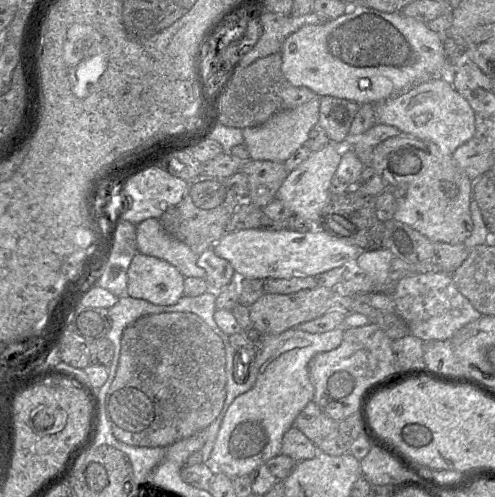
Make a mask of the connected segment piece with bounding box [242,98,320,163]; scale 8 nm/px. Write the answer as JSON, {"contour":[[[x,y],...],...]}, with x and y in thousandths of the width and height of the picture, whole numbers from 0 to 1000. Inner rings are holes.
{"contour":[[[632,199],[594,219],[566,223],[531,249],[489,262],[493,286],[507,322],[537,322],[574,328],[622,280],[628,260],[644,241],[644,199]]]}

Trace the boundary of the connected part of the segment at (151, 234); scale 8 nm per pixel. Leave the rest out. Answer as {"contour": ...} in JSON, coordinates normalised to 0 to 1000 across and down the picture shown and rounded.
{"contour":[[[301,439],[275,453],[279,507],[315,517],[356,537],[372,557],[414,561],[396,513],[374,489],[333,467],[321,441]]]}

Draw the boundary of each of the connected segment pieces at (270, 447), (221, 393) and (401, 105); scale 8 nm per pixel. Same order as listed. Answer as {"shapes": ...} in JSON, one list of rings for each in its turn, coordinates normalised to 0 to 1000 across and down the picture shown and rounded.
{"shapes":[[[[693,654],[655,670],[622,670],[592,660],[560,674],[537,674],[529,696],[515,704],[519,767],[513,779],[477,799],[463,817],[424,915],[424,936],[436,950],[451,950],[465,962],[503,958],[523,938],[568,913],[570,881],[594,859],[594,849],[614,819],[634,803],[634,777],[626,763],[624,728],[640,712],[681,700],[697,670]]],[[[333,628],[283,638],[259,654],[244,674],[244,714],[230,767],[214,795],[214,835],[228,875],[246,891],[277,899],[339,899],[410,869],[442,837],[457,803],[457,708],[448,682],[396,632]]],[[[907,157],[853,167],[758,211],[766,249],[790,252],[812,268],[873,286],[897,310],[913,312],[925,296],[964,272],[968,237],[945,203],[913,173]]]]}

